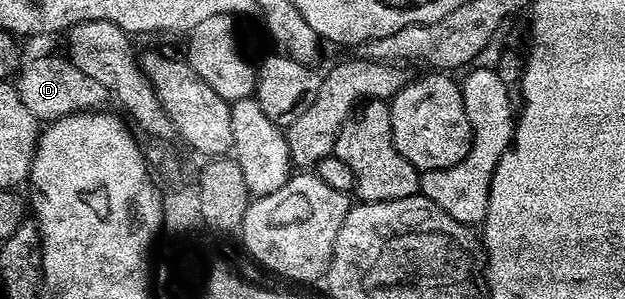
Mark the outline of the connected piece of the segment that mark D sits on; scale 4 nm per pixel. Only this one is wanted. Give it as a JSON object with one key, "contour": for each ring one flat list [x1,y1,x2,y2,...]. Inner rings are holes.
{"contour":[[38,56,35,60,28,59,21,65,16,76,16,87,20,102,28,106,28,110,40,122,53,122,73,116,76,112,89,112,101,109,102,103,108,100,108,93,96,78,88,78,84,70,76,70,69,59,58,56]]}

